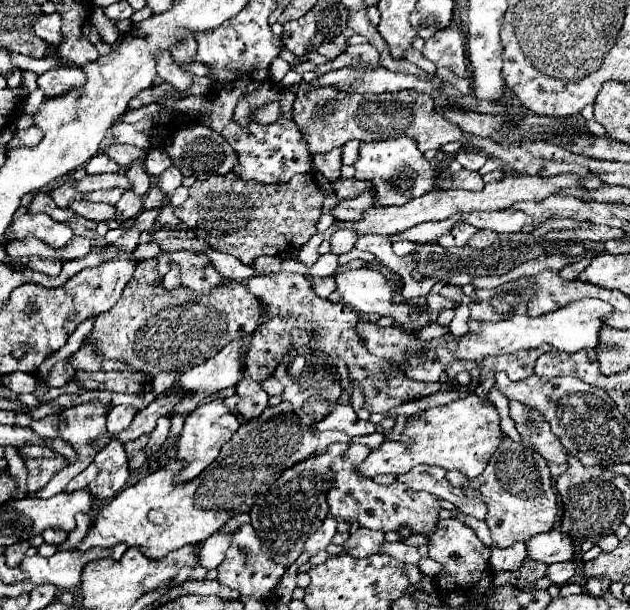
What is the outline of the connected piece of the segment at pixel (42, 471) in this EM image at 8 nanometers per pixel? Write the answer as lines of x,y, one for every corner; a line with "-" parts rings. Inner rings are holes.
61,455
56,458
23,458
29,473
27,487
29,493
36,493
53,478
53,476
69,465
67,459

